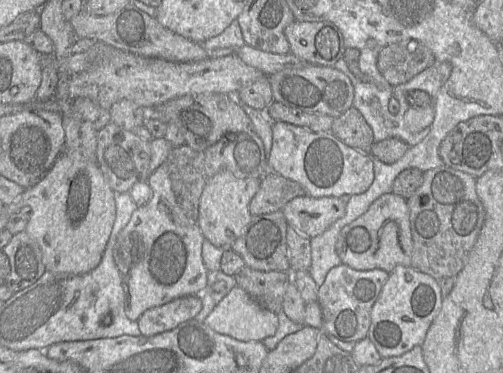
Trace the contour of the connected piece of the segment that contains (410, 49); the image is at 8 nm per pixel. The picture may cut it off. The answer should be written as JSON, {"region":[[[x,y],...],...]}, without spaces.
{"region":[[[412,38],[389,44],[377,57],[379,72],[392,86],[407,82],[434,63],[432,51]]]}

